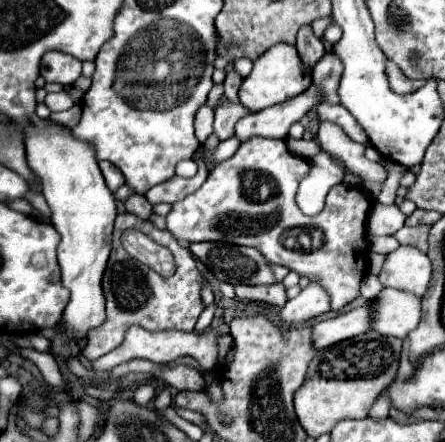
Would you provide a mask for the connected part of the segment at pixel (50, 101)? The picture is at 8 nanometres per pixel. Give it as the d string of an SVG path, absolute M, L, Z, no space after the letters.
M66 91L48 93L46 95L46 105L48 105L50 111L64 111L64 109L70 109L74 105L74 99Z

